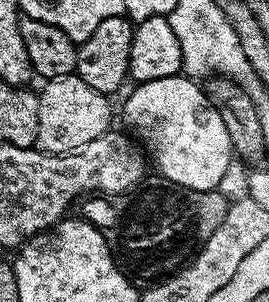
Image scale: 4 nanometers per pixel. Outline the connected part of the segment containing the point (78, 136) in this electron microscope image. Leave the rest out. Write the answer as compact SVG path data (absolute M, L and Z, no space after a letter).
M74 73L49 79L43 86L44 92L41 90L38 95L36 147L39 150L49 151L51 155L69 155L71 151L79 151L90 141L102 137L113 126L109 96L98 93L98 89L90 89L90 85Z

